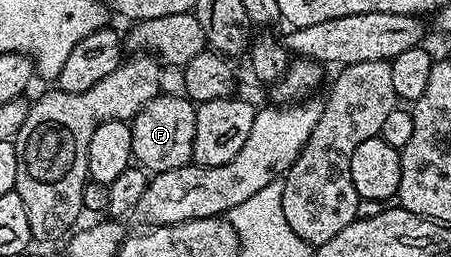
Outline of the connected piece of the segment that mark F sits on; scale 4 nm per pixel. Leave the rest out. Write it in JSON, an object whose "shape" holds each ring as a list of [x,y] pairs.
{"shape":[[[162,93],[143,107],[131,126],[131,155],[134,163],[148,173],[177,170],[192,163],[193,130],[197,130],[196,105],[186,95]]]}

